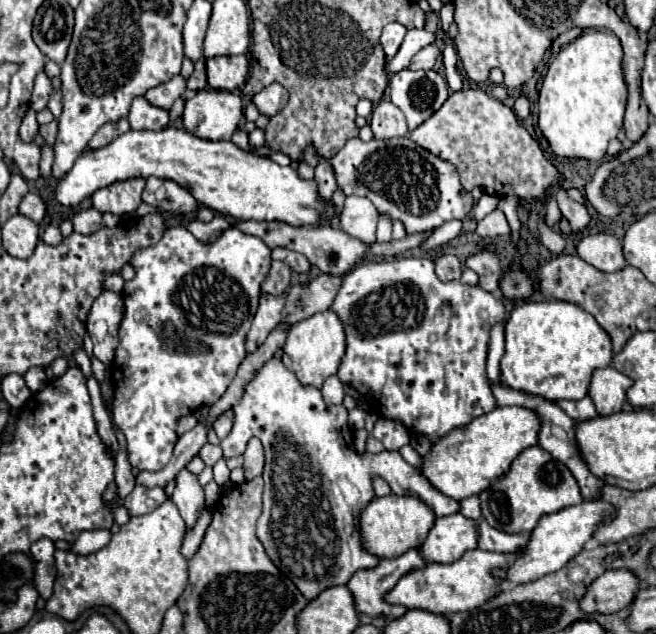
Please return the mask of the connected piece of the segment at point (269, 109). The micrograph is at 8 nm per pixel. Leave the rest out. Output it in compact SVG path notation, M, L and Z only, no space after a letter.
M269 84L261 92L257 92L253 96L253 100L255 100L261 114L275 116L279 110L283 110L283 106L289 100L289 94L287 94L287 98L285 98L285 94L287 94L287 90L281 84Z

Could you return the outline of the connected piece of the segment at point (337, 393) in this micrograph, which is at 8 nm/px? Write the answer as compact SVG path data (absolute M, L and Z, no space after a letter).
M329 376L321 388L323 392L323 400L327 404L343 404L343 384L337 376Z

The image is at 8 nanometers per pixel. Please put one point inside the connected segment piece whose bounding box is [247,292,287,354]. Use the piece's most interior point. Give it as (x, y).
(268, 316)

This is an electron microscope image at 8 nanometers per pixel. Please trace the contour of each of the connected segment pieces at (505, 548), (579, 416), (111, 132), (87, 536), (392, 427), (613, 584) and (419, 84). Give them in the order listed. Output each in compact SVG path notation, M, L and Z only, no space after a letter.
M485 520L481 522L481 536L479 536L479 548L491 550L491 552L517 552L529 542L529 534L507 534L501 530L491 528Z
M589 396L581 398L581 400L555 400L555 404L573 420L577 422L585 422L585 420L593 420L597 418L597 410L595 410L595 404Z
M121 118L121 120L117 120L117 122L113 122L113 124L103 124L103 126L95 132L95 136L91 138L89 148L103 148L105 144L109 144L111 140L115 140L117 136L121 136L121 134L125 134L125 132L129 132L129 122L127 122L127 118Z
M108 529L81 532L81 536L73 542L71 550L77 552L77 554L89 555L105 547L109 543L111 536L112 534Z
M385 418L377 420L373 436L381 438L385 450L391 450L391 452L399 450L405 444L409 444L409 432L407 432L407 428L403 424L399 424L399 422L385 420Z
M607 570L587 588L587 594L581 600L581 608L585 612L615 614L633 604L637 590L639 580L631 570Z
M401 70L389 82L391 102L407 116L409 130L415 130L443 106L447 88L447 80L435 70Z

